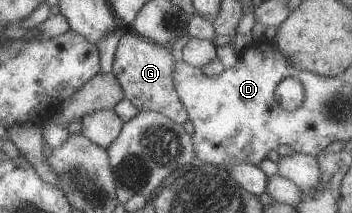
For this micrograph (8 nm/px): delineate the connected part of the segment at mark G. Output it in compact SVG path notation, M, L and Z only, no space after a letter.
M123 33L115 47L111 72L122 88L123 97L138 111L152 110L161 113L182 126L188 116L172 83L172 68L176 57L178 55L169 46L146 41L134 33Z

